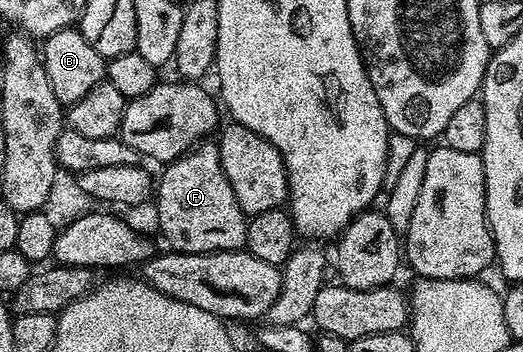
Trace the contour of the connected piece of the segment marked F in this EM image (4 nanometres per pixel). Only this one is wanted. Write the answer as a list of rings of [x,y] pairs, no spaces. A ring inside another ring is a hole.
[[[216,141],[198,142],[192,150],[182,158],[168,163],[165,170],[155,182],[155,203],[157,202],[157,226],[163,237],[169,241],[168,249],[178,254],[206,254],[220,250],[240,250],[245,245],[249,223],[243,208],[239,208],[239,200],[235,200],[235,192],[231,192],[231,184],[223,172],[223,164],[219,160],[219,148]]]

